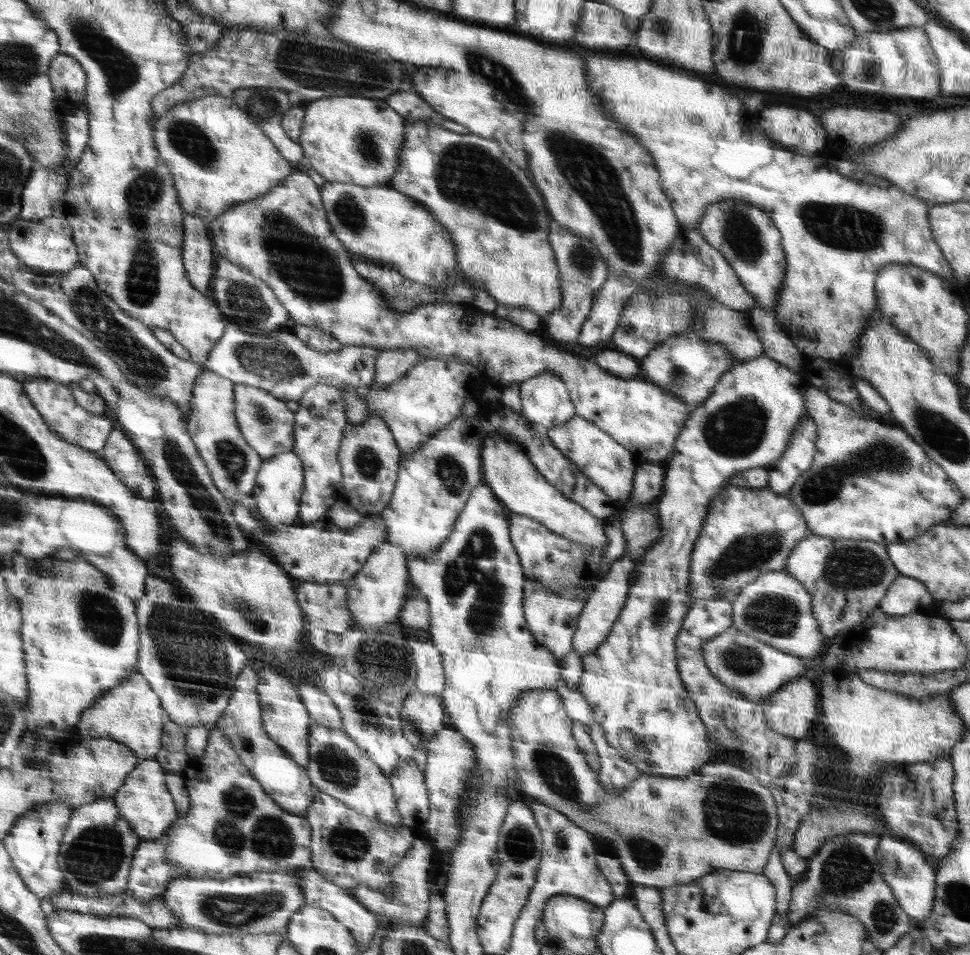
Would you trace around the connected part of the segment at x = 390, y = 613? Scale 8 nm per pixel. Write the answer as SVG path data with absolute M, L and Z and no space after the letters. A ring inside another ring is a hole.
M387 542L376 548L362 569L352 579L344 582L348 598L346 603L354 619L354 628L380 630L386 628L387 624L396 623L406 597L410 594L408 578L407 553L402 547Z

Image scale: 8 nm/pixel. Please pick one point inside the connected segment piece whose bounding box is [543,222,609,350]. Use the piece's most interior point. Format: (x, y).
(583, 272)

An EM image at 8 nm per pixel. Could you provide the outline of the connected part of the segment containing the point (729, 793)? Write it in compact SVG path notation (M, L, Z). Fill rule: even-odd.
M557 688L554 689L528 689L524 691L511 706L509 711L510 722L512 722L512 742L515 743L515 758L516 758L516 773L521 787L526 794L529 794L534 799L538 799L543 803L555 807L563 811L572 822L580 825L582 829L587 830L588 833L593 834L604 840L603 846L612 848L623 865L623 870L627 874L630 882L637 885L646 885L647 887L668 888L670 886L682 886L682 884L692 884L703 878L706 874L724 868L726 870L735 870L738 872L752 872L754 874L763 874L768 861L770 860L772 849L778 843L778 829L779 829L779 811L776 806L774 795L771 789L765 787L752 772L744 770L740 766L733 765L729 762L708 762L704 765L698 774L690 777L667 777L667 776L650 776L644 773L630 784L626 786L622 792L608 792L604 790L604 786L599 784L599 774L588 766L587 759L583 758L583 753L579 749L579 745L575 739L575 733L572 728L575 726L576 720L567 714L567 708L564 705L562 695Z

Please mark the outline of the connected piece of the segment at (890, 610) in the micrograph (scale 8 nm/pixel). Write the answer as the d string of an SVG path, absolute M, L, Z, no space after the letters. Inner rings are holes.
M900 576L879 605L879 609L890 615L931 614L935 599L927 586L919 579Z

